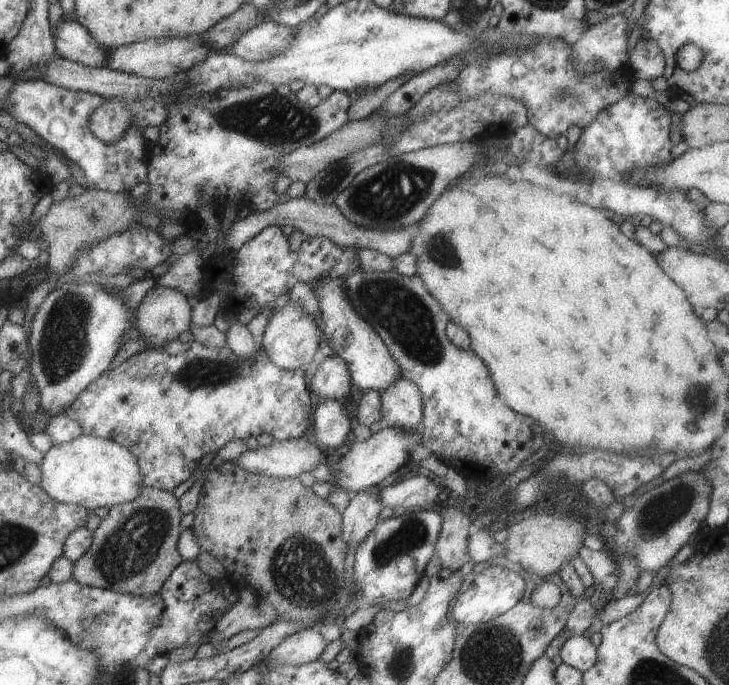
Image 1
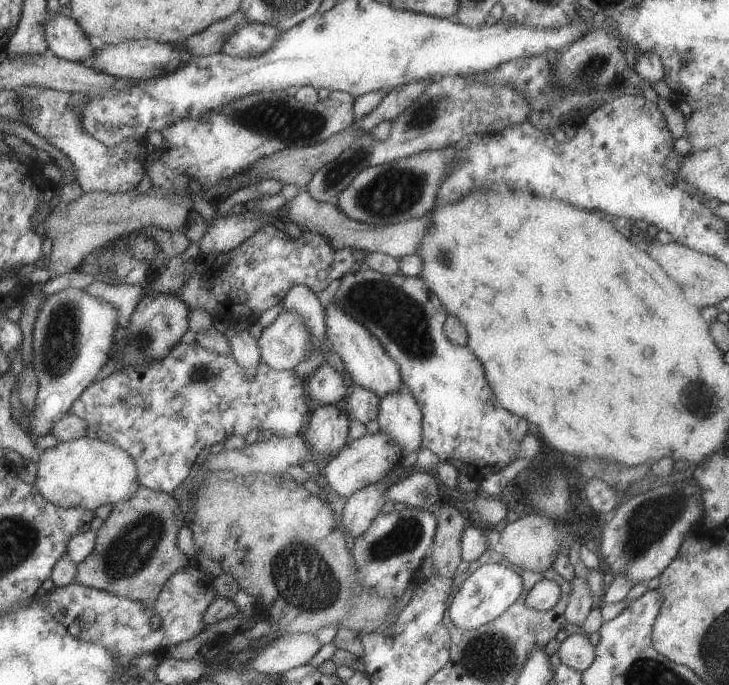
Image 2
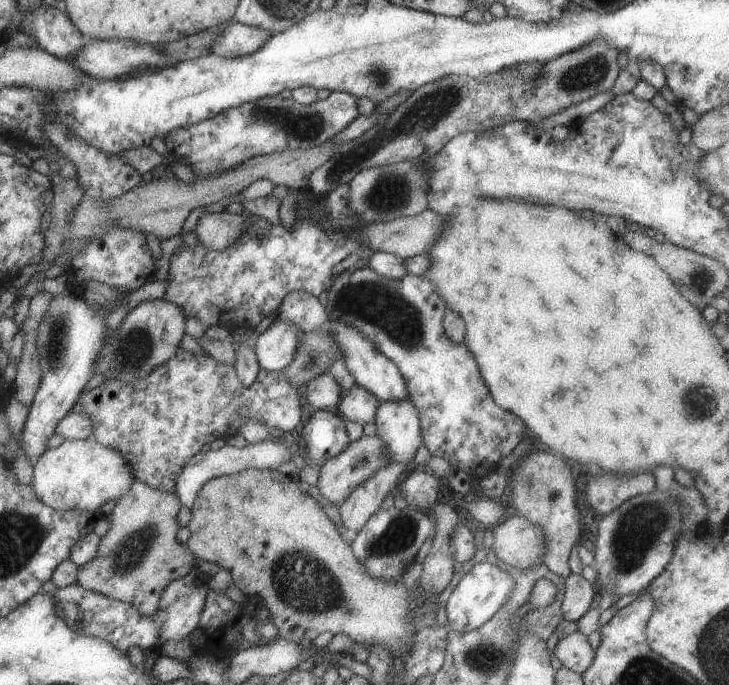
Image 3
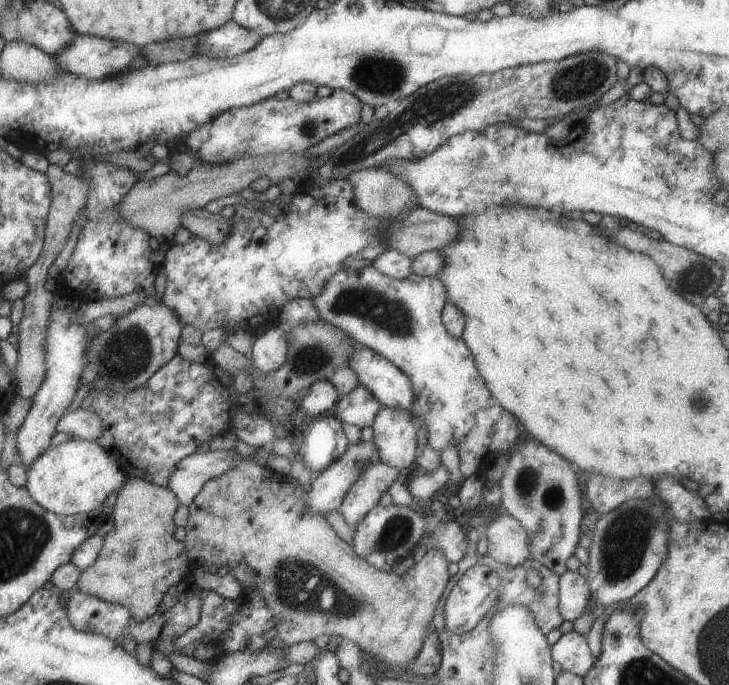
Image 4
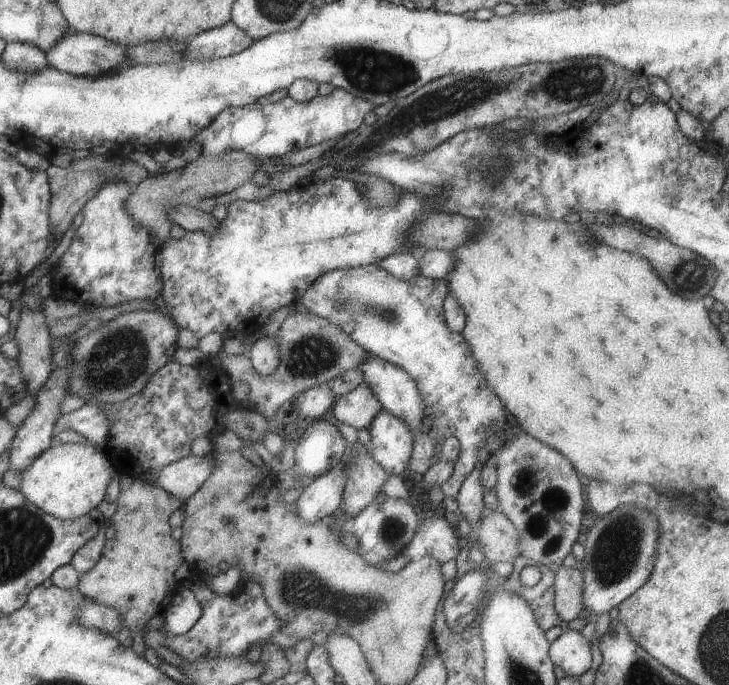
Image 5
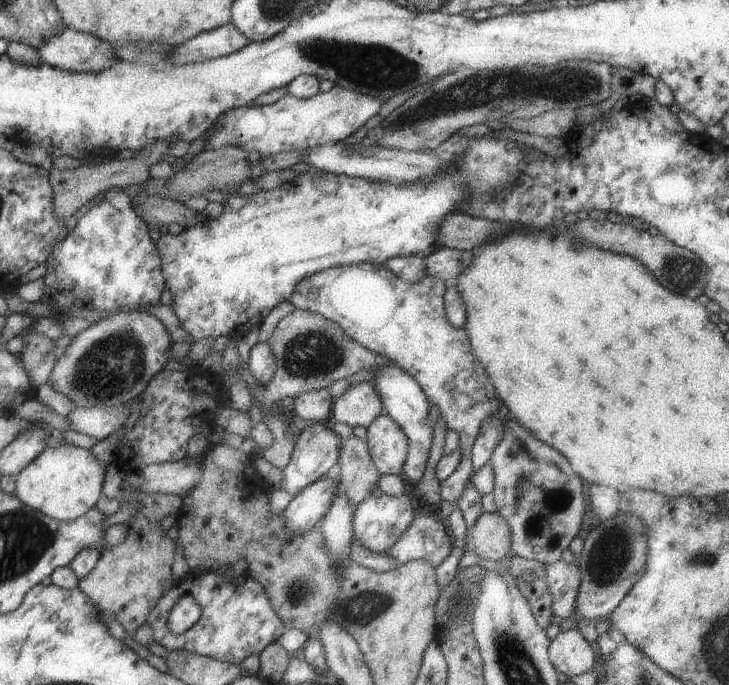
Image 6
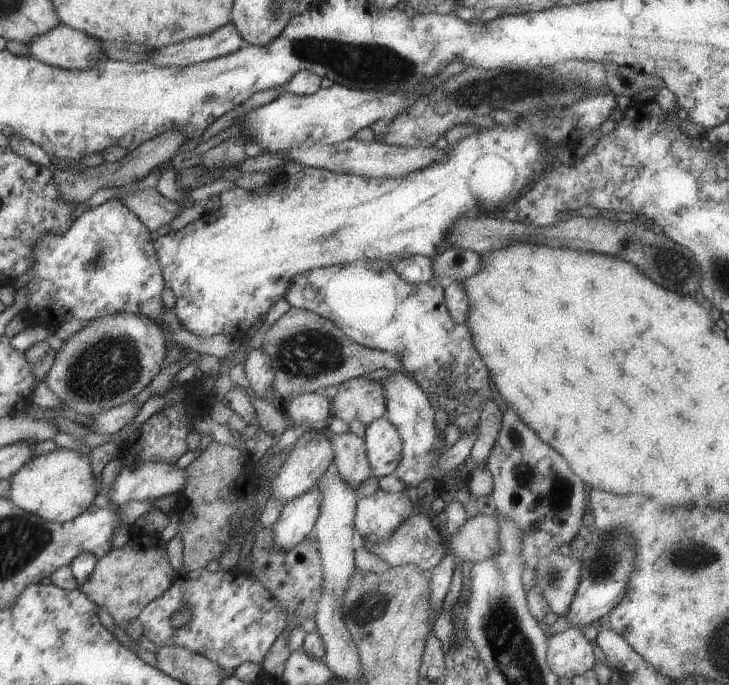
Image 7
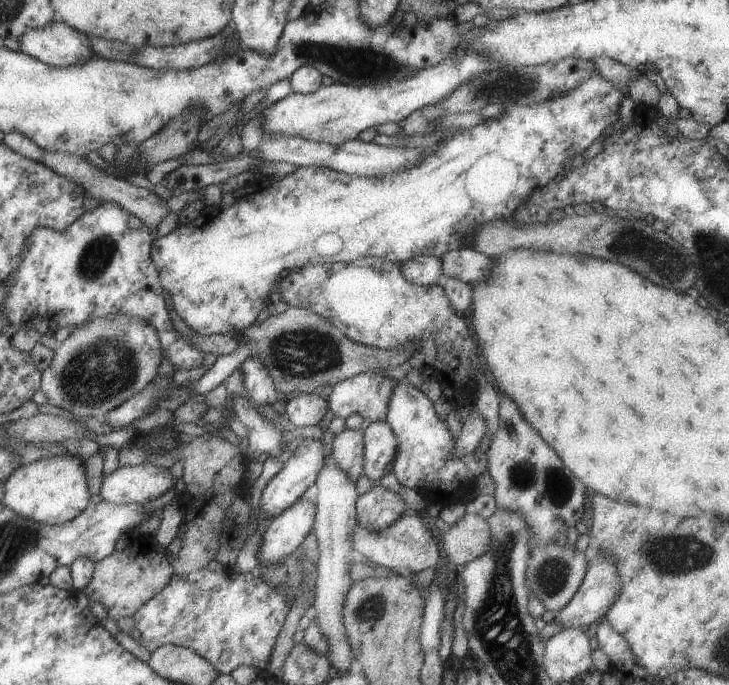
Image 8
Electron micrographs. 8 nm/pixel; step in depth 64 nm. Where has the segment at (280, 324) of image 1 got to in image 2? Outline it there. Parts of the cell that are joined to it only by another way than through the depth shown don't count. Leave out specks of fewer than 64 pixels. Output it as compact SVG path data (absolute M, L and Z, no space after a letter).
M283 310L258 338L261 362L274 370L294 370L314 350L315 342L296 312Z

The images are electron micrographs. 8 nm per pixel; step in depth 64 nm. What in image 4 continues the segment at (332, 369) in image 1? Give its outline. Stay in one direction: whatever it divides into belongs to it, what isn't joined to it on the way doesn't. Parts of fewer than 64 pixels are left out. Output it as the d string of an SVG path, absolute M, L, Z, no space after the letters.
M322 380L312 384L298 398L298 406L306 410L306 413L314 416L319 415L335 415L335 407L340 396L336 388L329 380Z

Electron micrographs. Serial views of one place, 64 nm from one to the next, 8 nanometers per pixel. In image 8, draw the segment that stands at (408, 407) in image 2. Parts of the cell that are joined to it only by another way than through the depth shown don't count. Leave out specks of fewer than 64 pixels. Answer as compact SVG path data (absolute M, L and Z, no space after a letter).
M385 421L367 424L365 435L365 454L363 455L363 474L376 483L390 472L397 452L397 437Z

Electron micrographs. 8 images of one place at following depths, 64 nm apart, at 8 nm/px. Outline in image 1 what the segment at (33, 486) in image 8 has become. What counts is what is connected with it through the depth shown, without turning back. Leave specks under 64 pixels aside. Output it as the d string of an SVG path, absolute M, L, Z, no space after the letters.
M80 435L70 442L52 445L40 463L42 482L50 498L62 504L78 504L89 510L130 502L146 487L138 458L116 440Z

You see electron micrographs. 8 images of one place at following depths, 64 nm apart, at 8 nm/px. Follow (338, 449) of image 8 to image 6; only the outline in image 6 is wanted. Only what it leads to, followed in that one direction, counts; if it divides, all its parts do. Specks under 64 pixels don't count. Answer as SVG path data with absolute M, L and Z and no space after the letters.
M351 436L341 438L340 443L339 463L335 469L340 478L339 489L356 510L360 502L372 495L382 474L376 469L366 442Z

